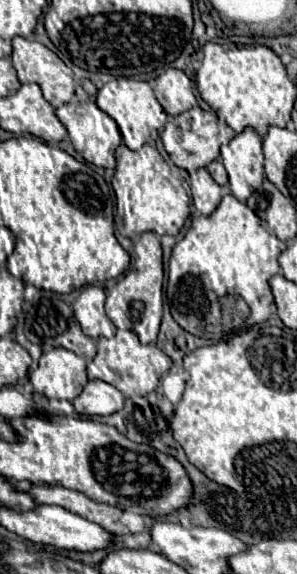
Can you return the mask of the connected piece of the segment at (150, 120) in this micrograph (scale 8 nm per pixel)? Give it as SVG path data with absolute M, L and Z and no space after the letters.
M117 78L107 82L97 94L97 106L117 122L123 143L131 150L139 150L146 143L154 143L159 138L159 128L167 122L167 114L163 112L161 104L155 98L157 97L155 86L157 86L157 78L146 82L131 80L131 78Z

